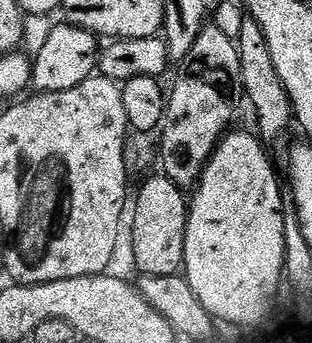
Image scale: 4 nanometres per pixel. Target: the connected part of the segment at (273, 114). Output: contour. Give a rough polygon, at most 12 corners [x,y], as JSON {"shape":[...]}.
{"shape":[[244,17],[237,39],[242,93],[258,137],[272,144],[293,126],[265,32]]}

